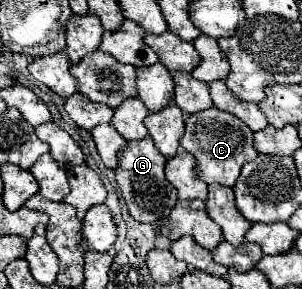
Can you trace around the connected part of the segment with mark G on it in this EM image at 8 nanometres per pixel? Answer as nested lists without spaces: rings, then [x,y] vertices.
[[[147,136],[143,140],[127,142],[127,146],[117,156],[115,180],[123,192],[123,200],[129,208],[129,214],[139,222],[155,222],[171,212],[177,202],[177,192],[165,178],[165,162],[167,158],[155,148],[153,140]]]

